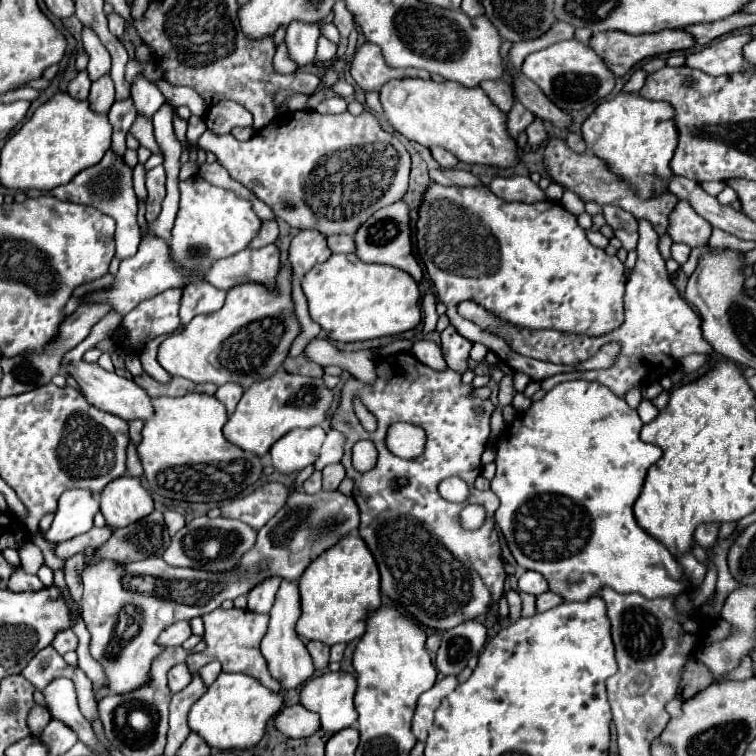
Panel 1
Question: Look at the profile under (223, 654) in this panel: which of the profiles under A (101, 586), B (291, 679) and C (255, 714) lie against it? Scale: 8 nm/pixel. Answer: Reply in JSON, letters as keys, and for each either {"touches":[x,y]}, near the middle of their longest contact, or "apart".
{"A":{"touches":[211,611]},"B":{"touches":[264,656]},"C":{"touches":[255,678]}}

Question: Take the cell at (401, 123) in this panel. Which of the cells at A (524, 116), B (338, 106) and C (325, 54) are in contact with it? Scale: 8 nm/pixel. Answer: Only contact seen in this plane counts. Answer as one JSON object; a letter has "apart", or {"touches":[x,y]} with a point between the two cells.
{"A":{"touches":[506,128]},"B":"apart","C":"apart"}

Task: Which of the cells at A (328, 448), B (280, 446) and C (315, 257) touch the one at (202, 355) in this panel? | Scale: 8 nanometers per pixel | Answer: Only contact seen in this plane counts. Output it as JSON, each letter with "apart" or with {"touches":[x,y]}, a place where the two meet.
{"A":"apart","B":"apart","C":{"touches":[292,267]}}

